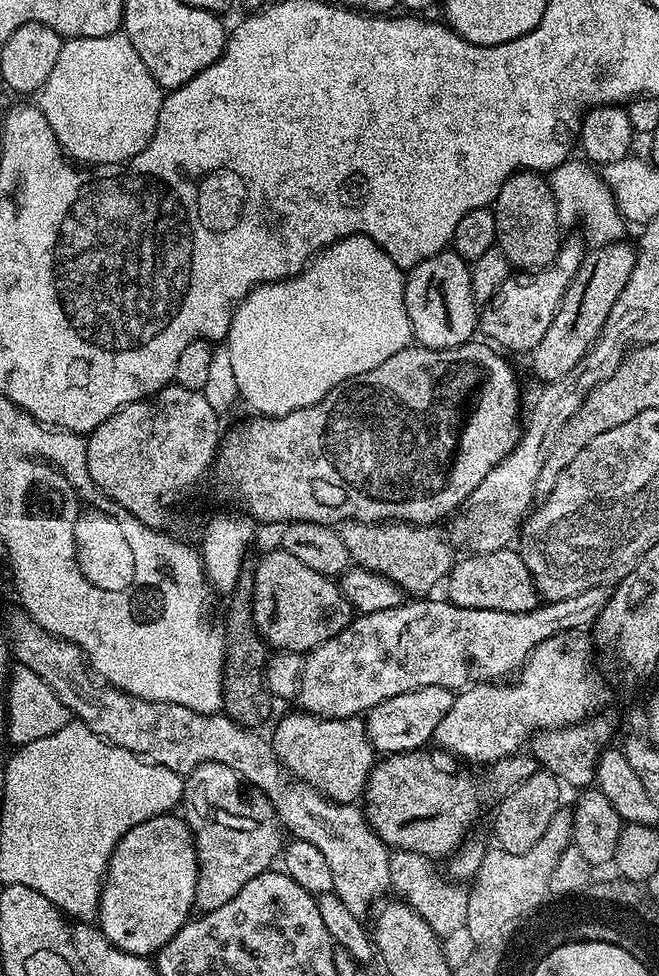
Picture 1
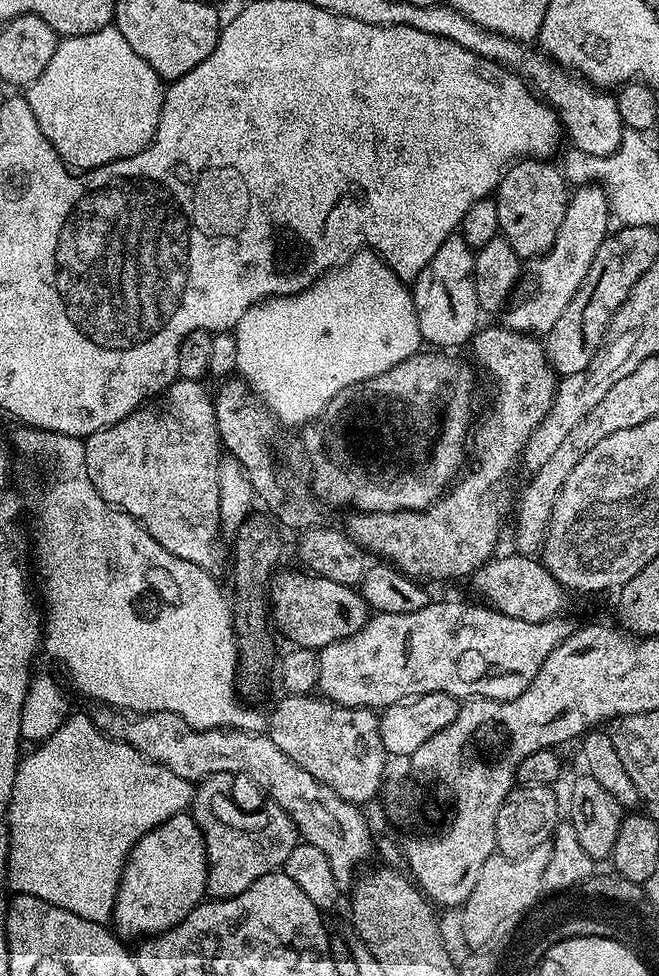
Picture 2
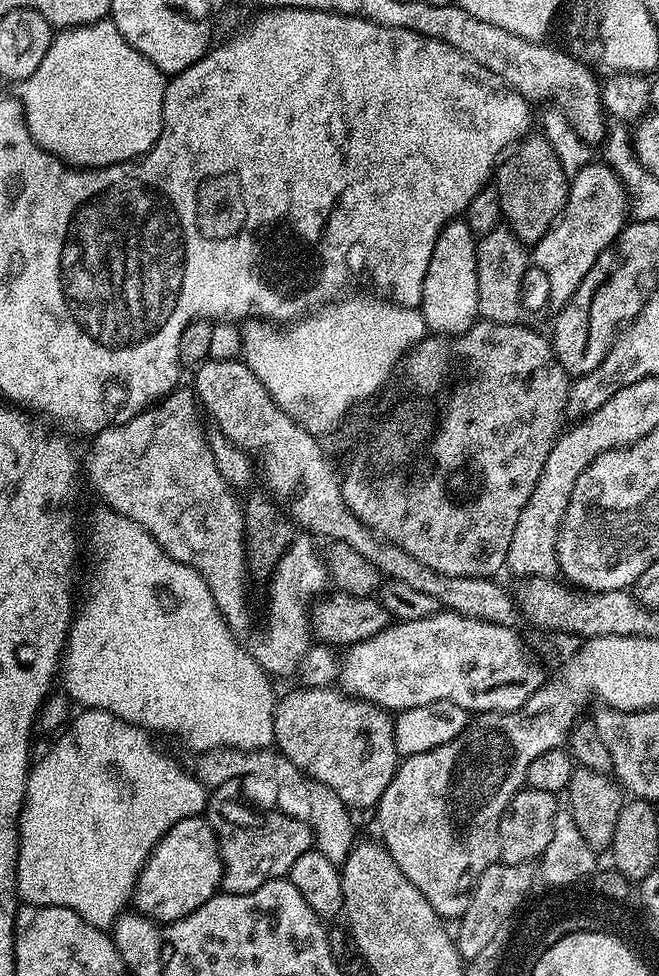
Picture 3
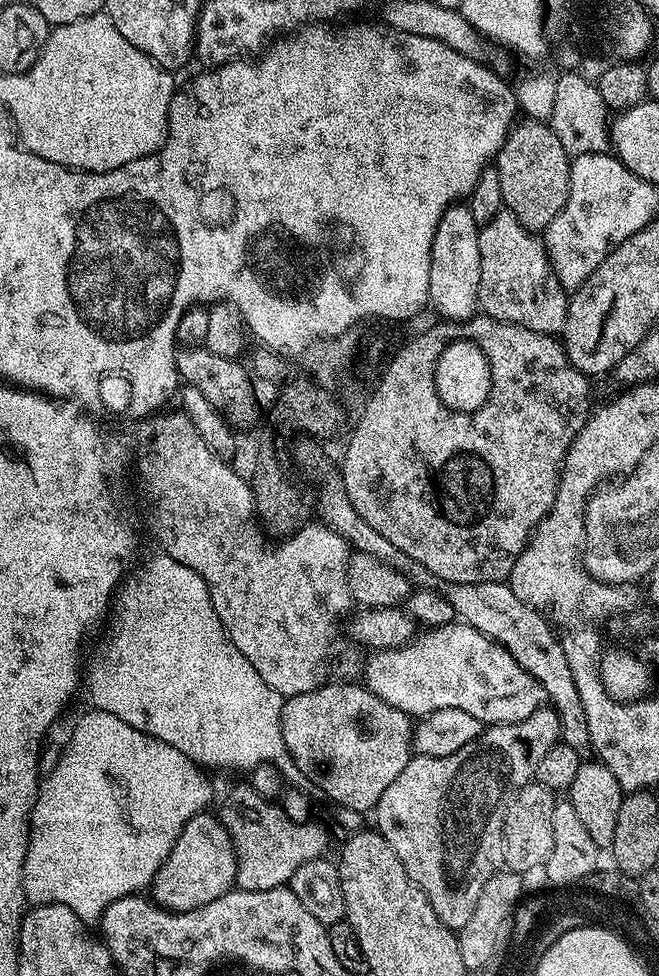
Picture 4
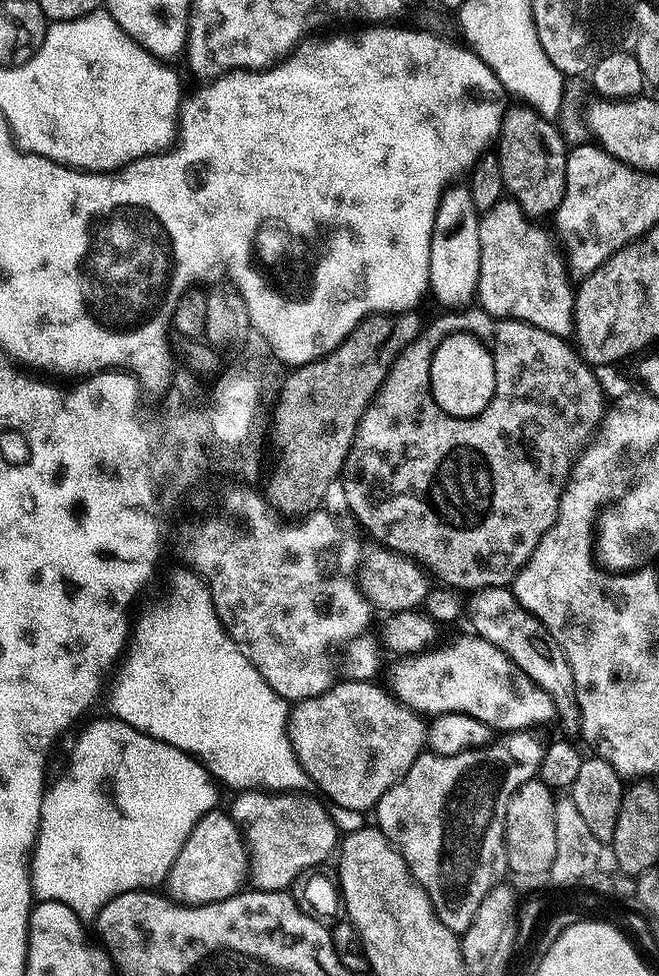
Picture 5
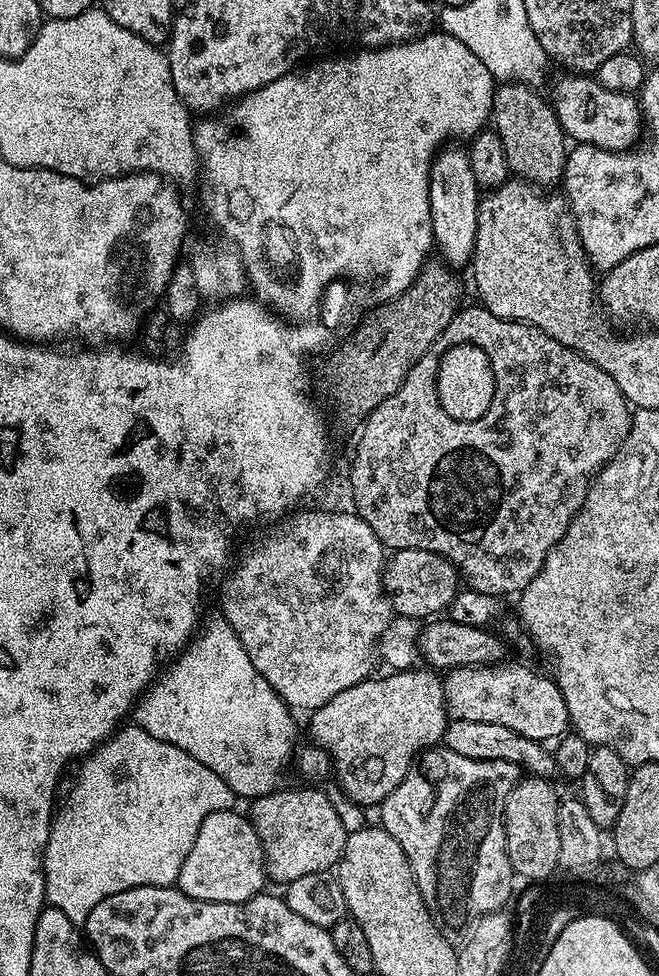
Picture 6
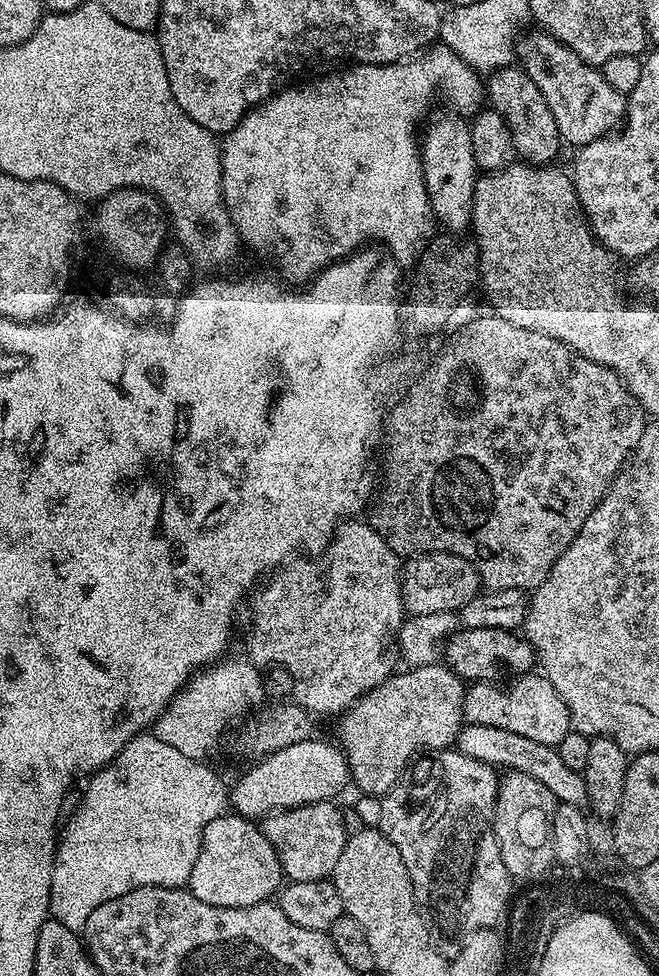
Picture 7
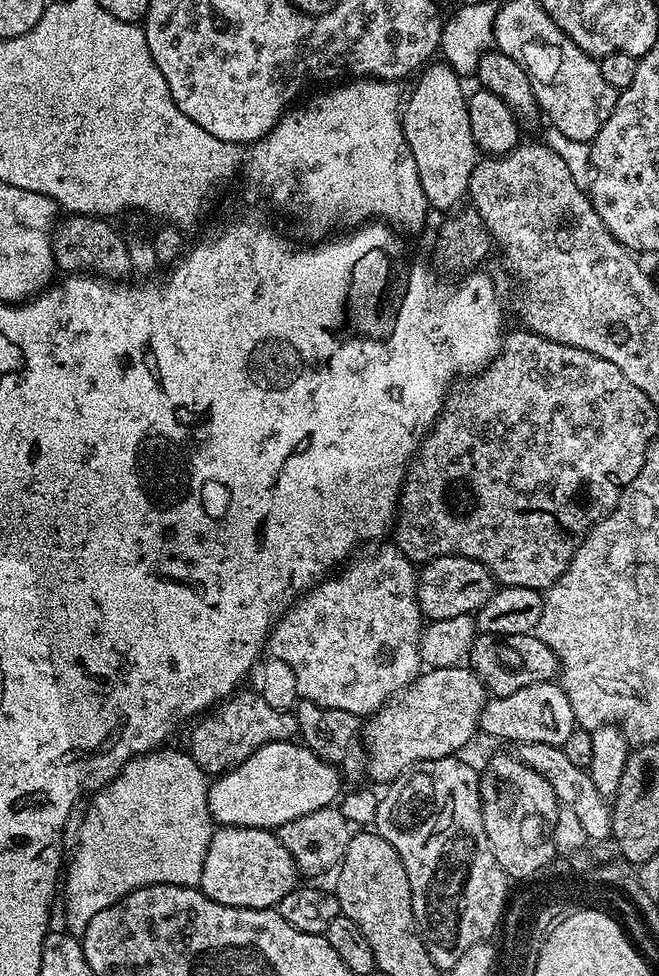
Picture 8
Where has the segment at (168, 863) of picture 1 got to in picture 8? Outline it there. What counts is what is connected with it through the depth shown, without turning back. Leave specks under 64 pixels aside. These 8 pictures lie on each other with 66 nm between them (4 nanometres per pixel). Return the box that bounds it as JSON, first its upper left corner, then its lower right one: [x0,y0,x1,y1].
[199,827,298,908]

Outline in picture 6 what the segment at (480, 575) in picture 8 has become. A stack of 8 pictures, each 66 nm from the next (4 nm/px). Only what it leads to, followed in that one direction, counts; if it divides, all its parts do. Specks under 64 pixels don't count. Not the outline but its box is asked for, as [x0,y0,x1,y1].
[384,548,462,621]

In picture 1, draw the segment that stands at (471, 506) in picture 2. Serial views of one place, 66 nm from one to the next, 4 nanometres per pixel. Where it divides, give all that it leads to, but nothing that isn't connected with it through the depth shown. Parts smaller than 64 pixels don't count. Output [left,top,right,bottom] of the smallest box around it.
[338,520,454,598]

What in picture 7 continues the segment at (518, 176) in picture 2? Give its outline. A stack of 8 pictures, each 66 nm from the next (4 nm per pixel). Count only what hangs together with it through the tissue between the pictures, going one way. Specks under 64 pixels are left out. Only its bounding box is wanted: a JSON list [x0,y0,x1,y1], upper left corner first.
[486,66,562,166]

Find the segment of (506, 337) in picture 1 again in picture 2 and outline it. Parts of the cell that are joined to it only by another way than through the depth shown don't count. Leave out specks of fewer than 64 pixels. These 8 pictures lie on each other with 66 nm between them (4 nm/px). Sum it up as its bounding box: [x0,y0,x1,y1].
[503,183,610,334]

